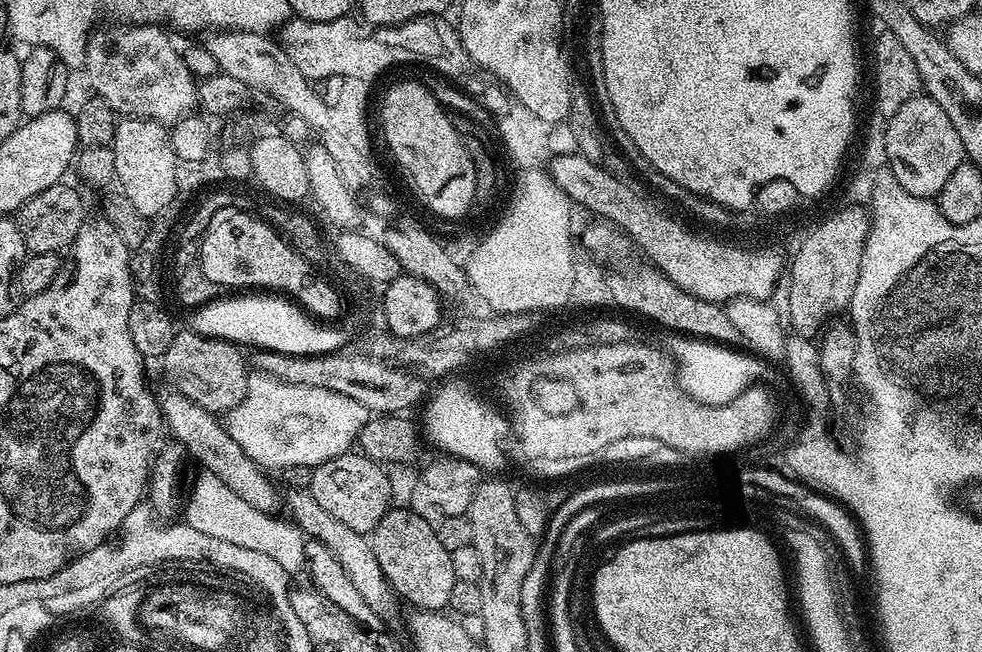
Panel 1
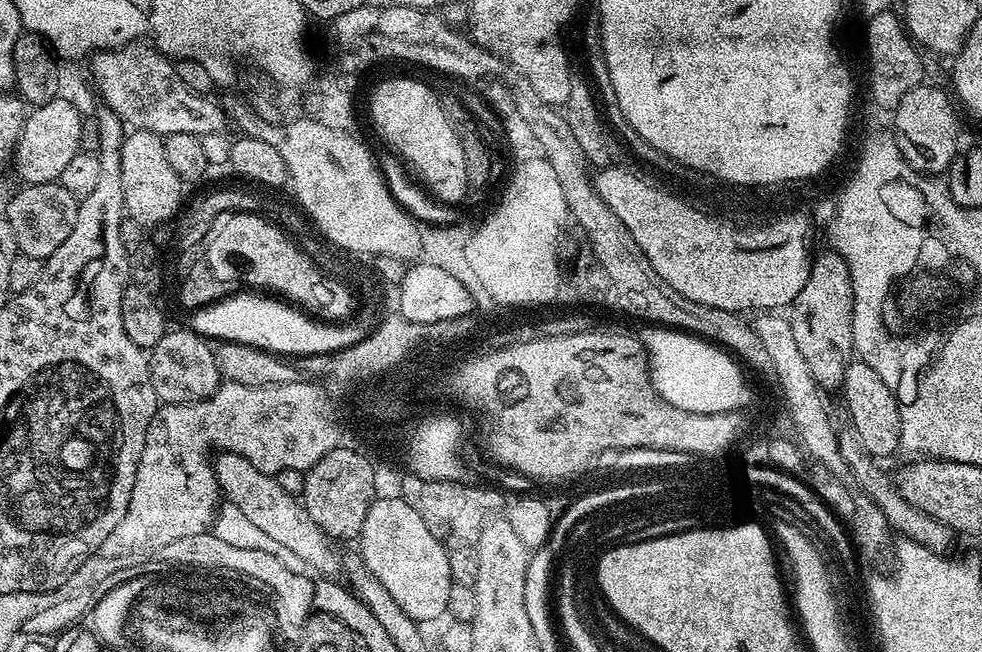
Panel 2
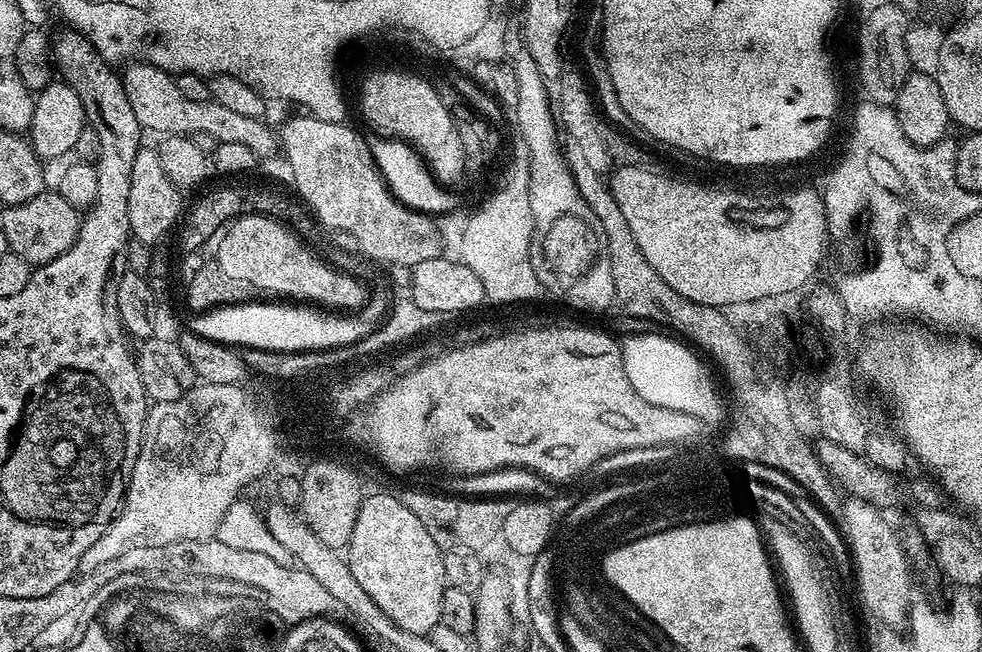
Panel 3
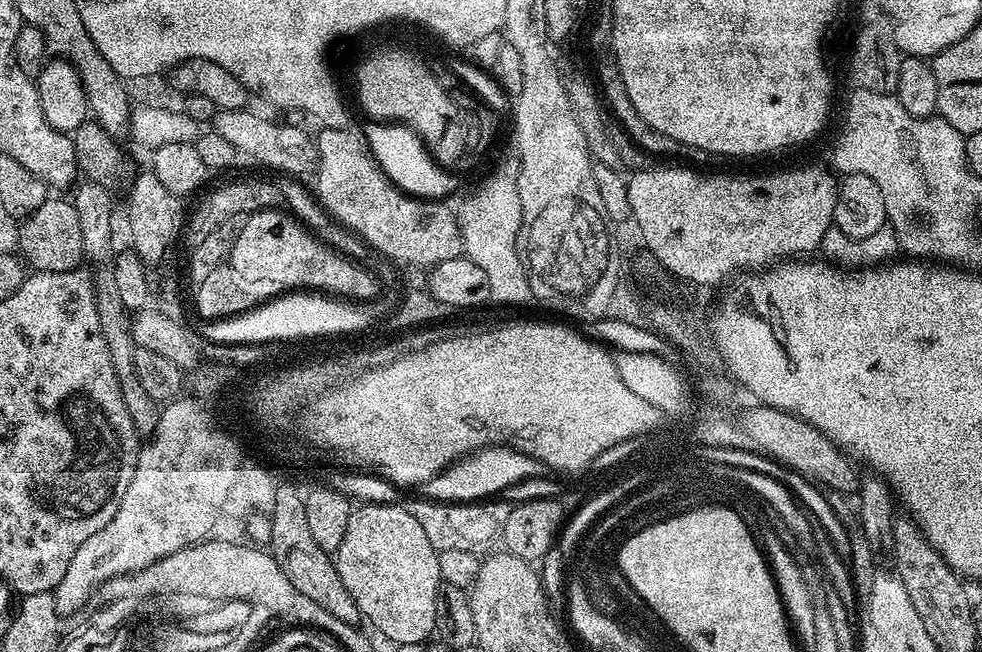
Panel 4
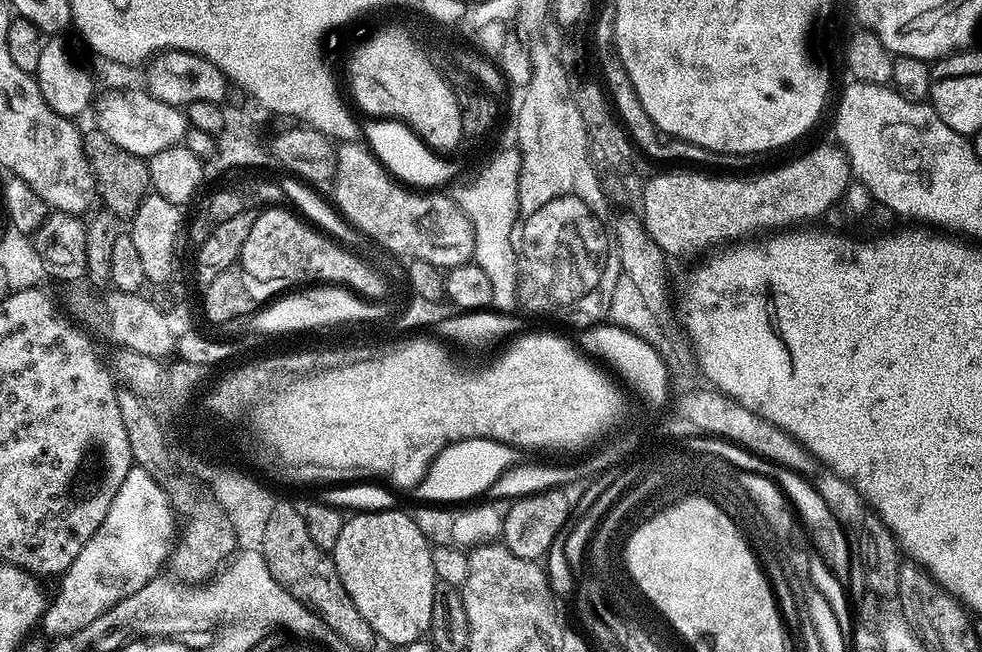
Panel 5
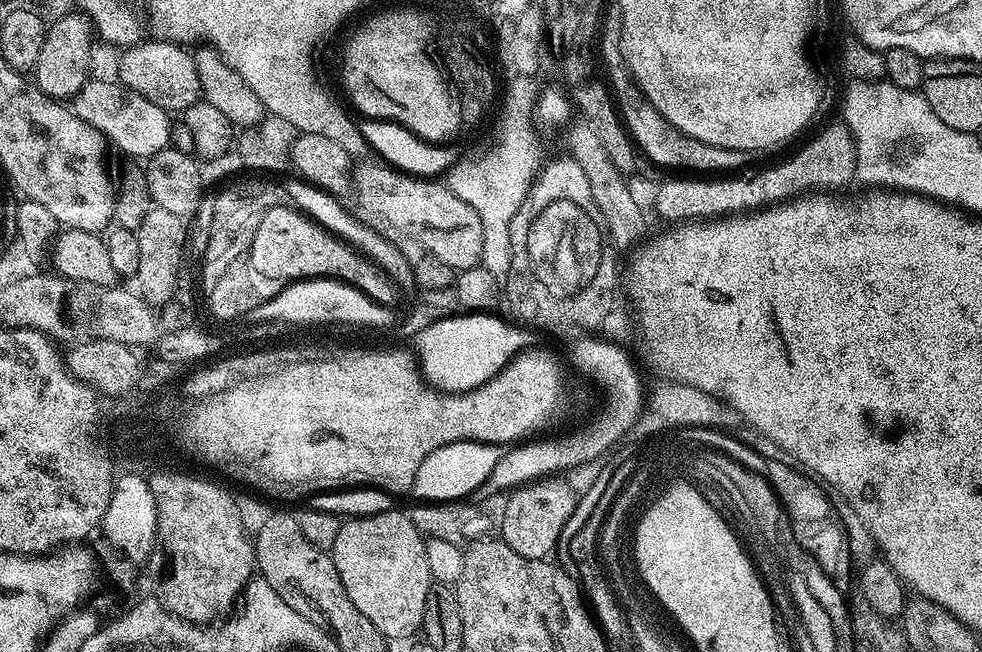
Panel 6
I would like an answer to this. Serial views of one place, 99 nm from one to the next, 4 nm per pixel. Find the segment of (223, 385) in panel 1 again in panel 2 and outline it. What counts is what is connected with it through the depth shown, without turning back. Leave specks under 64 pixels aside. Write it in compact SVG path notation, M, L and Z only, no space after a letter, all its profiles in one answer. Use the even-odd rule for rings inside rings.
M191 327L165 331L162 342L150 349L148 369L157 401L165 404L189 404L210 398L222 383L213 345Z

